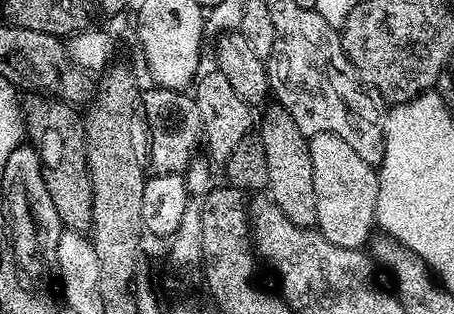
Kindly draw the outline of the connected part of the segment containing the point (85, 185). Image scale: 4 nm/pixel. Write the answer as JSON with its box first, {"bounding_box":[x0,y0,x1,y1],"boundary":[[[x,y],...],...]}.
{"bounding_box":[21,93,93,233],"boundary":[[[30,93],[21,102],[24,114],[24,133],[42,160],[44,183],[48,183],[48,195],[60,214],[66,229],[86,233],[93,226],[92,175],[88,171],[88,147],[86,146],[86,122],[83,114],[73,105],[56,97]]]}

